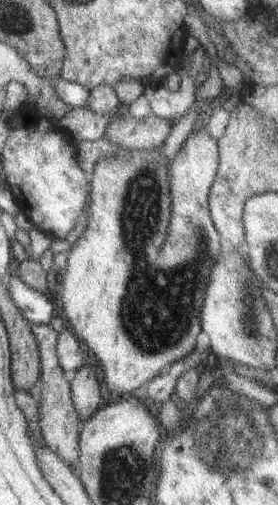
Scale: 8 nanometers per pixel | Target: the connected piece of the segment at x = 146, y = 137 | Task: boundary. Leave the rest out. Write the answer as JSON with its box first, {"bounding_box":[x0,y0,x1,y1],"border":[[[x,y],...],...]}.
{"bounding_box":[105,116,173,150],"border":[[[114,116],[107,125],[105,139],[112,146],[130,150],[149,150],[160,148],[168,139],[173,121],[154,117]]]}

